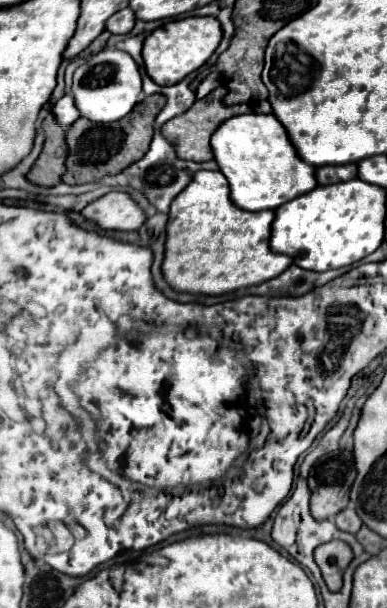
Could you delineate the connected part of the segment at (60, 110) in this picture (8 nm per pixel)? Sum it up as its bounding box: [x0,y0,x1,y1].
[53,94,79,130]

